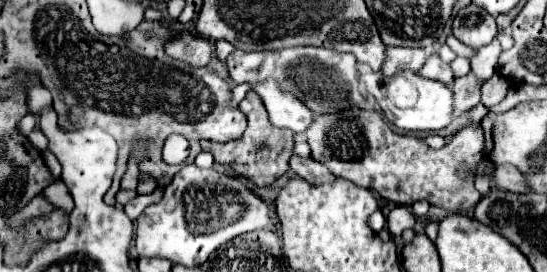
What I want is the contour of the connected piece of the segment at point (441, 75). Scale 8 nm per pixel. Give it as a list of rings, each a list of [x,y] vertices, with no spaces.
[[[432,54],[432,56],[426,60],[426,64],[418,70],[418,74],[424,76],[424,78],[430,78],[430,80],[438,80],[438,82],[442,82],[442,84],[446,84],[446,86],[450,86],[450,84],[454,82],[454,74],[452,74],[450,64],[442,62],[438,54]]]

